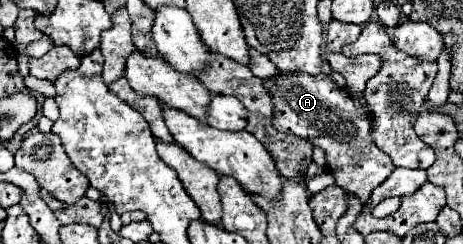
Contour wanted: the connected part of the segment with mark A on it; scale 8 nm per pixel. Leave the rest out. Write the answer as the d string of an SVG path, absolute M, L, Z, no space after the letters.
M281 71L277 77L263 79L263 87L273 97L273 127L279 133L291 133L301 139L311 141L313 145L319 145L325 151L327 157L327 169L335 177L335 185L345 189L347 193L355 193L361 203L365 205L377 185L381 185L395 169L391 157L383 153L375 141L371 139L371 117L367 109L359 103L359 99L345 95L341 87L337 87L329 75L309 75L309 73L295 73L295 71Z

